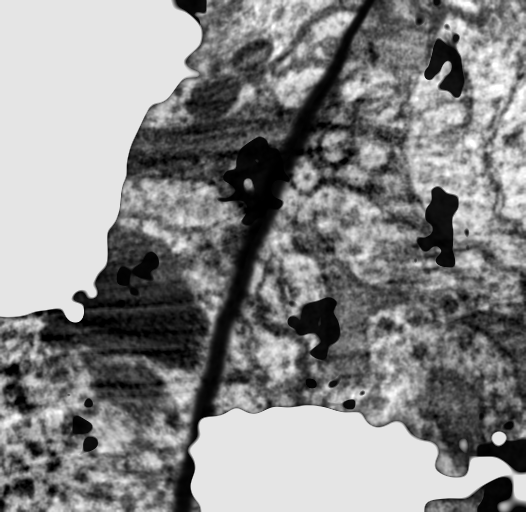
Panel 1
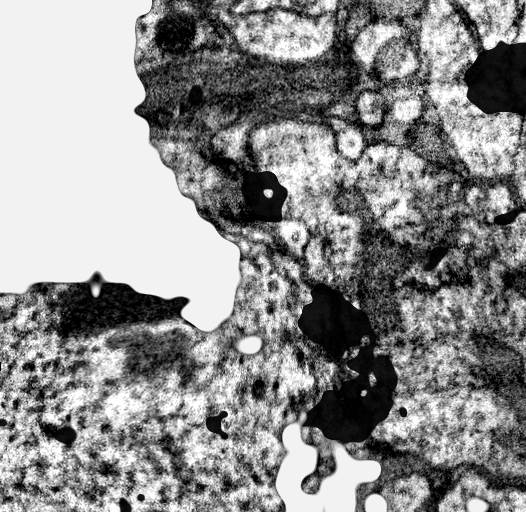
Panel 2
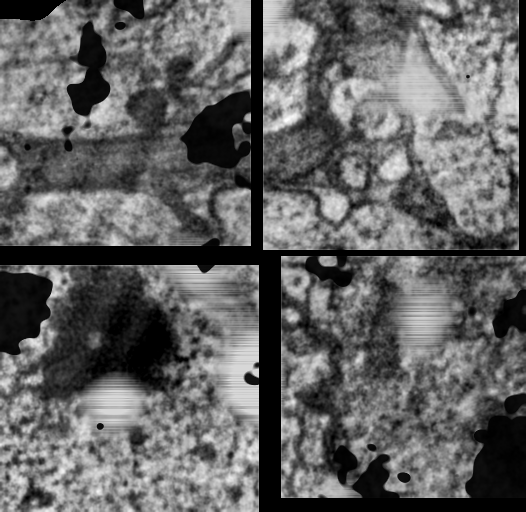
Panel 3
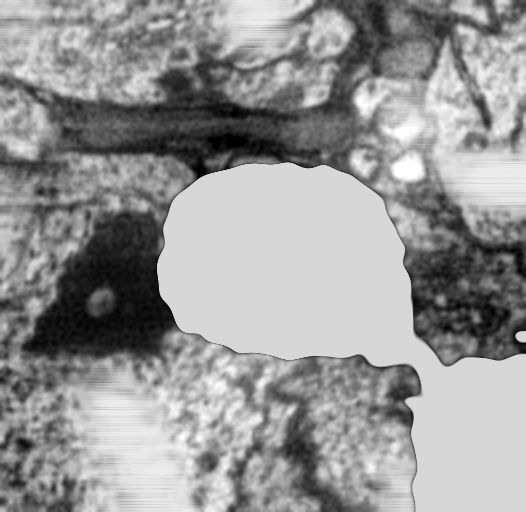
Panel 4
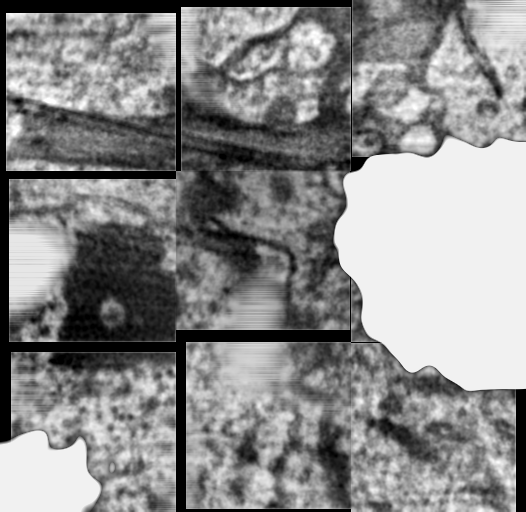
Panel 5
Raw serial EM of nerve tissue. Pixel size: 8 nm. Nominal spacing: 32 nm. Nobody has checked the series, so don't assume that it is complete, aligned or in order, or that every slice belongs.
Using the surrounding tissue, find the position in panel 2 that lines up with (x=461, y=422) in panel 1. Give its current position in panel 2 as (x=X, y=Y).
(x=503, y=372)

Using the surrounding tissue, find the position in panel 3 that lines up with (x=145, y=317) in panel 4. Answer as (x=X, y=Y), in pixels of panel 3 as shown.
(x=142, y=354)

